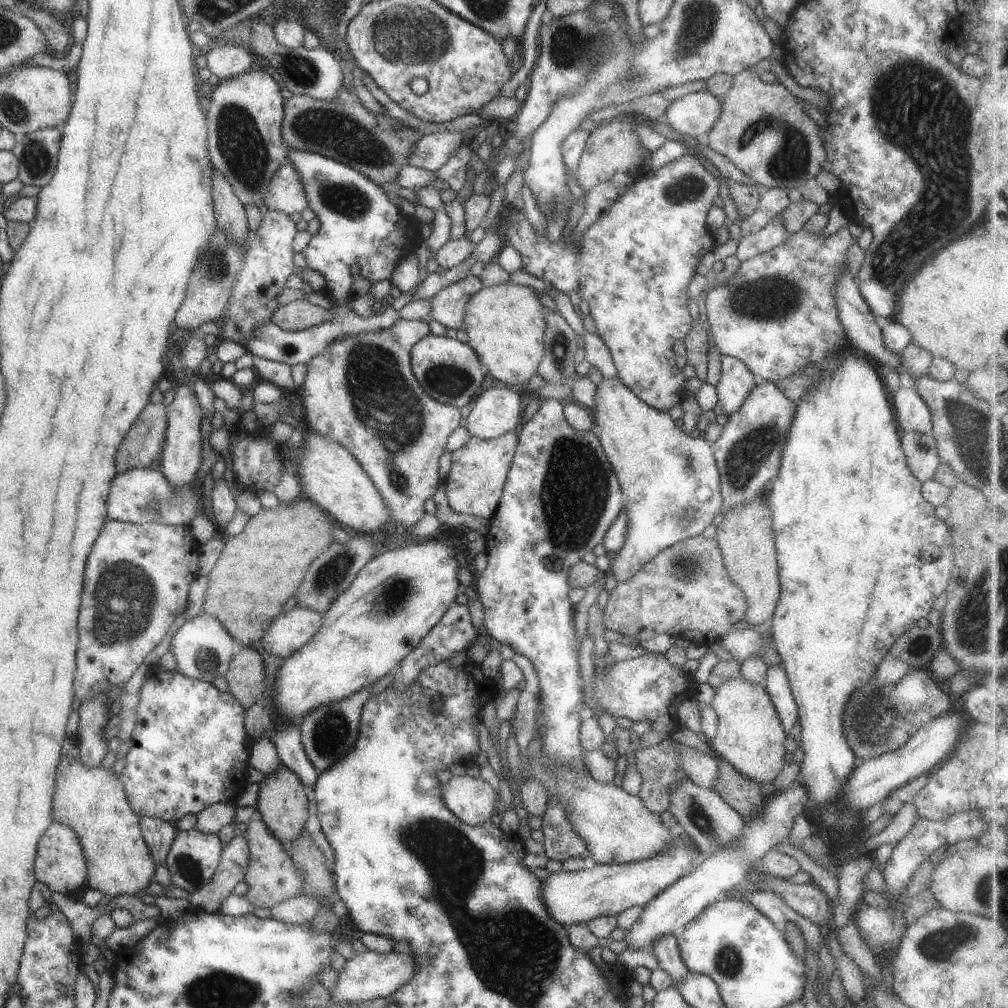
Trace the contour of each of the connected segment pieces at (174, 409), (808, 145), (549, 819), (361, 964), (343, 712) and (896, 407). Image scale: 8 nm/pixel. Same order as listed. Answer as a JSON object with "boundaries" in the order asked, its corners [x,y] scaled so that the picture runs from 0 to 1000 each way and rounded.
{"boundaries":[[[[175,373],[174,377],[177,379],[175,385],[173,385],[173,394],[170,400],[165,403],[165,426],[163,429],[163,440],[159,448],[159,460],[157,462],[158,468],[163,472],[166,480],[170,485],[176,485],[177,483],[187,482],[191,474],[193,467],[196,465],[197,458],[199,456],[199,427],[197,426],[197,419],[199,419],[199,407],[197,406],[197,400],[193,394],[190,385],[177,378]]],[[[744,67],[726,74],[725,87],[715,99],[715,107],[709,123],[700,131],[703,147],[718,155],[729,164],[749,184],[762,187],[797,188],[805,184],[808,175],[815,168],[818,157],[816,139],[813,126],[799,113],[796,101],[785,94],[779,86],[769,79],[762,83],[753,79],[753,74],[746,72]]],[[[545,793],[536,811],[539,847],[544,853],[558,856],[565,849],[574,849],[584,856],[585,845],[580,834],[566,821],[560,800],[555,795]]],[[[362,943],[342,951],[340,960],[334,963],[334,974],[330,976],[328,982],[325,982],[327,996],[352,996],[370,991],[381,991],[407,971],[407,968],[411,966],[412,957],[413,954],[408,945],[393,945],[391,943],[386,946]]],[[[364,680],[342,692],[318,699],[303,708],[298,717],[295,718],[297,724],[299,724],[298,734],[301,744],[314,766],[328,760],[332,753],[340,750],[340,747],[348,742],[349,736],[354,730],[358,701],[366,692],[368,683],[369,681]]],[[[898,380],[884,393],[884,403],[888,409],[890,425],[895,428],[922,430],[924,414],[922,406],[912,395],[912,392]]]]}

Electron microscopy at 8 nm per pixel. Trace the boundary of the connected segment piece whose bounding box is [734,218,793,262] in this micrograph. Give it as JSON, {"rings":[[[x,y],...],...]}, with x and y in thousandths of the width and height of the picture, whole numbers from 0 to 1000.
{"rings":[[[767,216],[751,230],[735,235],[729,244],[728,253],[731,258],[737,260],[750,252],[775,242],[786,232],[777,224],[773,216]]]}

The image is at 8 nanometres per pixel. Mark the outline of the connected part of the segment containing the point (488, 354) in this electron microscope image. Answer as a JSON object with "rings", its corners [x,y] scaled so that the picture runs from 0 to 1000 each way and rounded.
{"rings":[[[505,279],[477,285],[460,304],[456,326],[463,331],[463,341],[471,348],[475,359],[491,377],[501,383],[521,381],[532,369],[539,353],[540,304],[532,288]]]}

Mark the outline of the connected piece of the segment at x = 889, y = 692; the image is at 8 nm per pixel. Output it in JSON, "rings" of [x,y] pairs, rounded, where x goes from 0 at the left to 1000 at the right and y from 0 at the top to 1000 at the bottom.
{"rings":[[[902,664],[892,675],[883,680],[873,682],[864,679],[854,680],[849,683],[840,693],[835,708],[835,725],[842,743],[845,744],[850,756],[886,746],[892,742],[911,722],[927,713],[929,710],[939,706],[941,692],[936,688],[926,677],[921,664]]]}

